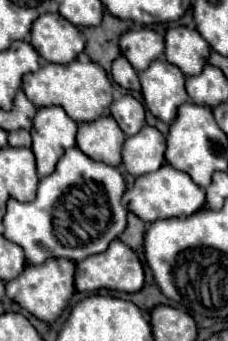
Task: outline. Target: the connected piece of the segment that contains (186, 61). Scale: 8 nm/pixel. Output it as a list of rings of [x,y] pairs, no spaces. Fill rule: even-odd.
[[[171,27],[165,35],[165,57],[185,75],[199,75],[209,61],[209,45],[197,29]]]

